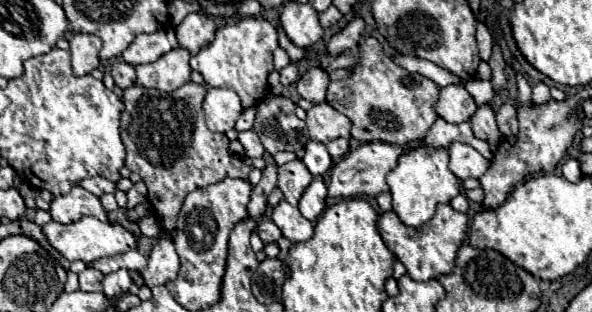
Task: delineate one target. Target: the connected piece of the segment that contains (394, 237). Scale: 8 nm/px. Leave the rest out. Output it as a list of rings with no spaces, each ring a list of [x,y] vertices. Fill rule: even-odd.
[[[438,205],[436,215],[426,221],[424,225],[412,229],[404,225],[394,211],[384,211],[378,215],[378,229],[388,245],[388,249],[394,253],[394,257],[406,267],[406,275],[414,281],[428,281],[436,279],[438,275],[450,273],[454,267],[456,251],[462,245],[468,229],[468,217],[464,213],[454,211],[450,205]]]

